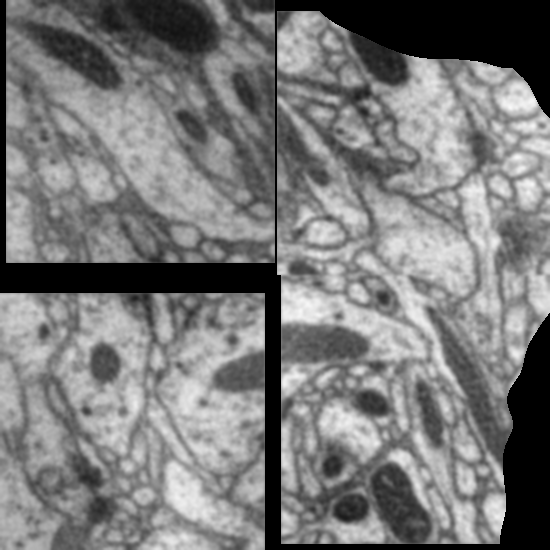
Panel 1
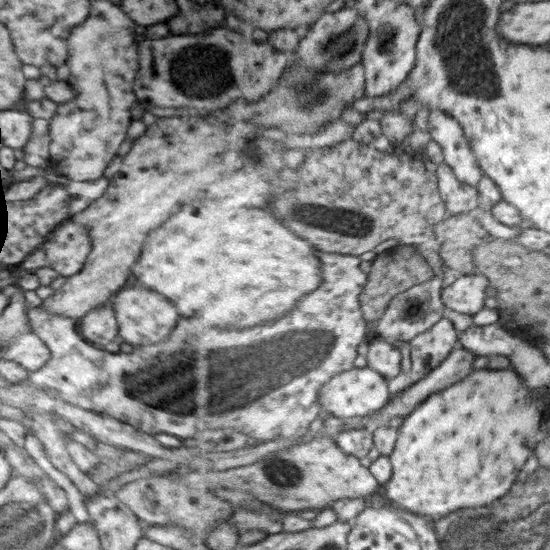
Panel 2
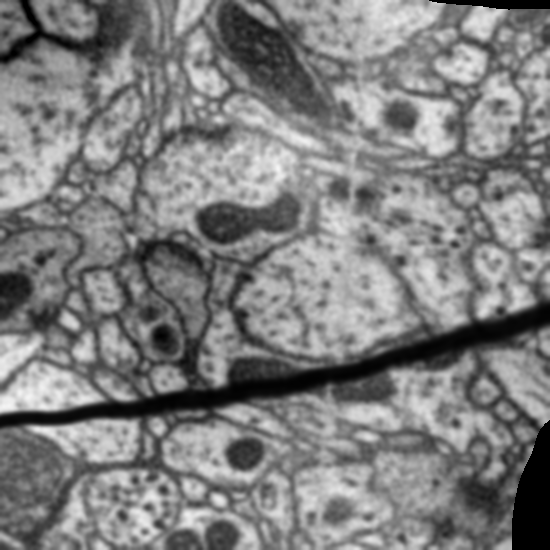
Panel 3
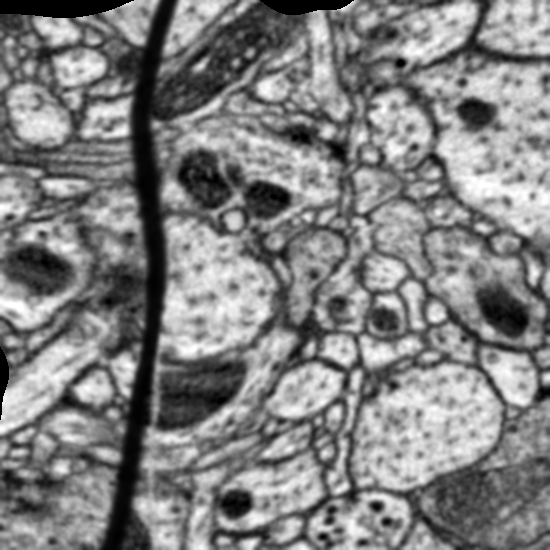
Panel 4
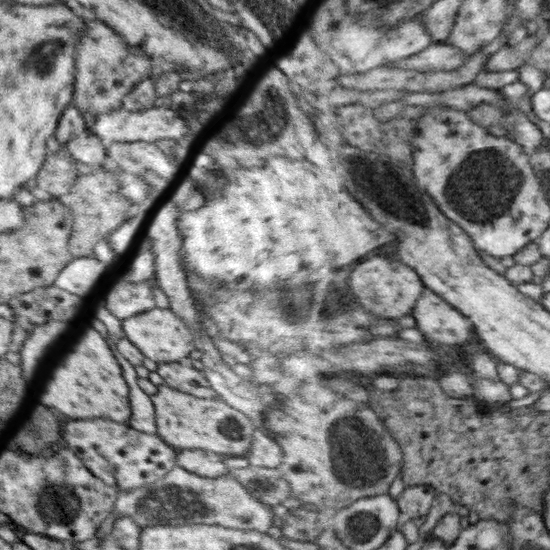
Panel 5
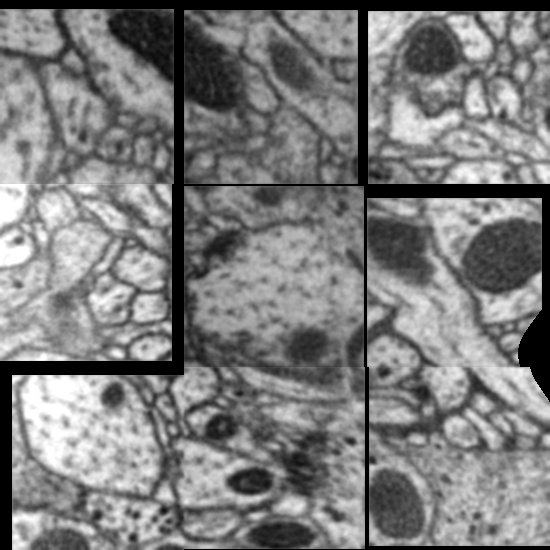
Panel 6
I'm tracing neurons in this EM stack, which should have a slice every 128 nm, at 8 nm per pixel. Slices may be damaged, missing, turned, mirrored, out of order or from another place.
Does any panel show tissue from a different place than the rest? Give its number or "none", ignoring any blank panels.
1

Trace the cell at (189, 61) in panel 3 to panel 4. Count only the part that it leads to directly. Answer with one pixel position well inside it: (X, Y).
(273, 88)

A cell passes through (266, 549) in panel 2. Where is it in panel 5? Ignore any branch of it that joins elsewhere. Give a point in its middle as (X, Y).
(187, 498)

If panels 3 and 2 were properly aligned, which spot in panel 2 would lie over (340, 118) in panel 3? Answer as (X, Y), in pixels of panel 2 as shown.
(257, 92)

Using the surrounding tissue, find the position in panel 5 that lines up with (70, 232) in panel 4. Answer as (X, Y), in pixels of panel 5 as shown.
(446, 152)

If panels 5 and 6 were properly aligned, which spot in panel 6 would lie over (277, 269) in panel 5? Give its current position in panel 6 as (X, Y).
(293, 329)

